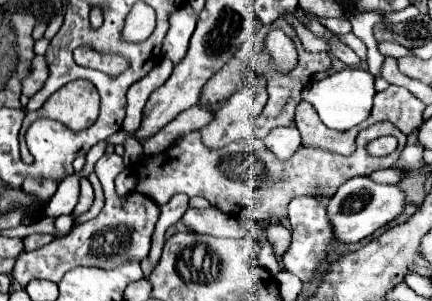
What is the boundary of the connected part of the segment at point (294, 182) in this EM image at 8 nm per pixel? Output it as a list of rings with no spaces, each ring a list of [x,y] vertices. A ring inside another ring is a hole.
[[[376,122],[376,126],[370,126],[362,130],[356,136],[356,152],[350,156],[340,156],[330,150],[312,148],[312,146],[300,146],[296,154],[290,160],[278,160],[262,140],[238,140],[222,150],[208,150],[198,130],[188,132],[182,142],[170,146],[162,156],[156,160],[144,156],[136,166],[134,172],[138,176],[136,192],[146,194],[158,206],[166,204],[174,194],[182,192],[186,196],[202,196],[206,198],[214,208],[220,208],[228,214],[242,216],[244,210],[254,210],[254,220],[286,220],[286,206],[296,196],[322,196],[332,198],[340,184],[354,176],[368,176],[382,168],[392,168],[406,144],[406,134],[402,134],[396,126],[390,126],[390,122]],[[392,134],[398,138],[398,148],[384,156],[372,156],[368,154],[366,146],[370,140]]]

